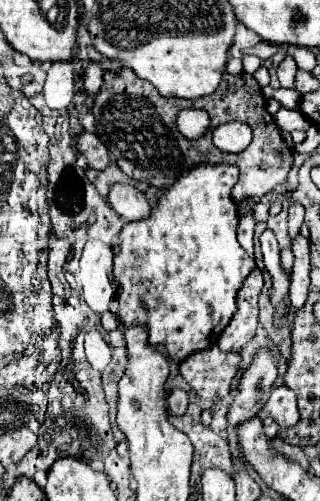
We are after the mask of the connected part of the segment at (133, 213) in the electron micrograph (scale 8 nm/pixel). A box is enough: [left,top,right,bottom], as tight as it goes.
[108,184,150,220]

